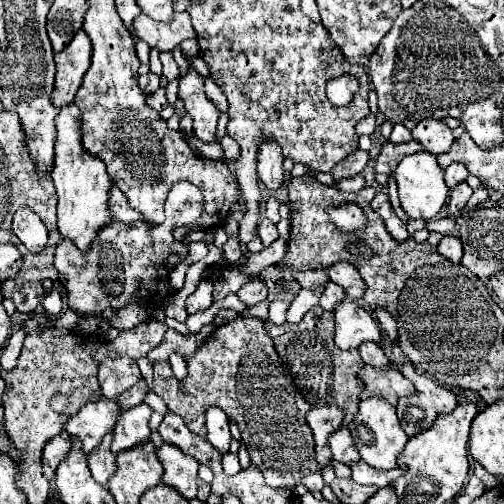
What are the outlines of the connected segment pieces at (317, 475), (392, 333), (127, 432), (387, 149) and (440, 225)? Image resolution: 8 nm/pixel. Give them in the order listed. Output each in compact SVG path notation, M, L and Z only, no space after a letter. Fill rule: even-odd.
M317 470L317 472L309 472L303 480L301 480L307 488L309 488L309 492L315 492L315 490L323 490L323 486L325 486L325 482L323 482L323 476L321 476L321 470Z
M375 308L375 318L377 318L379 326L381 326L383 336L385 336L387 340L395 342L397 336L399 336L399 334L397 334L397 322L389 316L389 312L385 312L383 308Z
M145 402L125 410L121 414L121 420L117 422L117 428L113 428L111 452L117 454L121 450L127 450L145 442L151 436L151 430L149 430L151 414L153 410Z
M409 140L405 144L393 144L393 142L385 142L383 148L381 148L381 154L377 158L377 164L375 164L375 170L377 174L393 174L397 164L409 156L409 154L415 154L423 150L423 146L417 142L417 140Z
M446 217L439 220L426 220L428 231L440 232L443 235L451 234L456 225L454 217Z

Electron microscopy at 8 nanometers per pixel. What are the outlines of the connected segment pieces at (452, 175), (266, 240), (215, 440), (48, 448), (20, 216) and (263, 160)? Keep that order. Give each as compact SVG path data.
M453 162L449 168L445 168L445 182L447 182L447 186L449 188L453 188L455 184L459 184L459 182L463 182L465 178L467 178L467 168L465 168L465 164L461 164L461 162Z
M263 218L261 224L259 224L259 236L261 236L263 244L269 246L271 242L275 242L275 240L279 238L279 234L277 234L277 226L275 226L269 218Z
M209 406L205 410L207 416L207 440L221 452L229 452L231 432L229 432L229 416L221 408Z
M55 436L43 448L43 462L55 470L65 460L67 452L69 452L69 440L63 436Z
M19 208L15 212L13 232L27 246L29 252L41 252L41 248L45 246L47 228L29 208Z
M263 140L257 150L257 174L269 190L277 190L285 180L281 164L281 146L275 140Z

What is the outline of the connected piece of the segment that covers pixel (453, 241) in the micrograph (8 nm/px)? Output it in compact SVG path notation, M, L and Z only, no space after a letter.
M443 236L443 240L439 242L437 250L441 252L441 256L453 260L453 262L461 262L463 256L463 244L457 236Z

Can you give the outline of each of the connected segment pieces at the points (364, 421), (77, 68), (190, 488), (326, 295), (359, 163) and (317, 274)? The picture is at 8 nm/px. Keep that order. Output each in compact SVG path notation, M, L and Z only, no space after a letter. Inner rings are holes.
M381 398L361 400L357 414L349 424L349 430L351 430L357 450L361 454L361 460L365 460L371 468L377 468L377 470L397 468L397 458L407 444L407 434L403 432L401 424L399 424L395 406L391 406L387 400L381 400Z
M77 32L77 36L67 44L67 48L55 54L55 90L51 94L51 104L55 108L63 108L73 102L77 88L81 86L83 74L89 70L91 60L91 44L85 32Z
M163 442L157 450L159 462L163 464L163 484L181 492L187 500L197 496L197 470L199 462L193 456L181 452L181 448Z
M329 282L329 284L325 286L325 292L321 294L321 302L319 302L319 304L321 304L325 310L333 310L335 304L339 304L341 300L345 300L343 288L337 286L337 284L333 284L333 282Z
M355 150L355 152L349 154L345 160L341 160L339 164L333 166L331 176L333 176L335 180L339 180L339 178L349 178L349 176L357 176L357 174L361 174L361 172L365 170L367 162L369 162L369 152L365 152L365 150Z
M319 268L319 270L307 270L307 272L295 272L293 274L295 280L303 286L303 288L313 288L313 286L325 286L329 282L329 272L327 268Z

